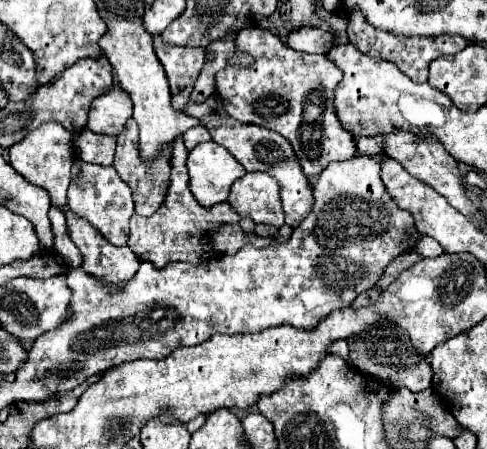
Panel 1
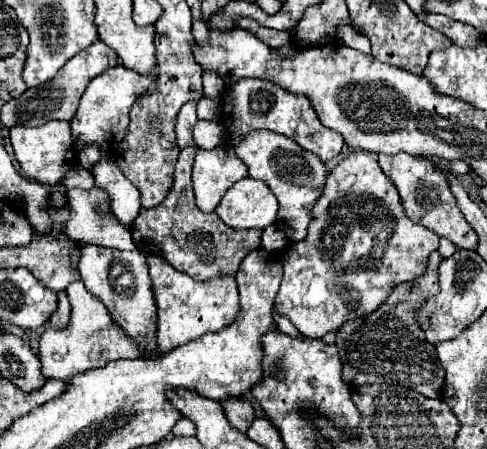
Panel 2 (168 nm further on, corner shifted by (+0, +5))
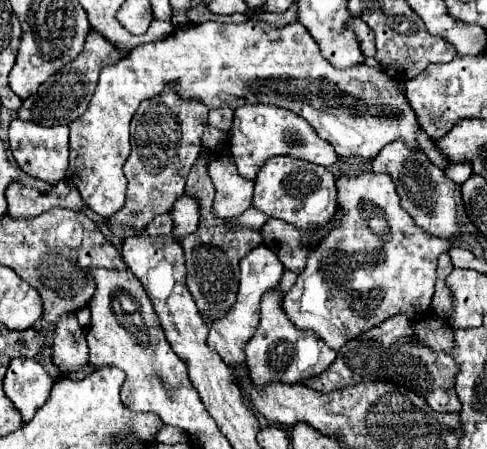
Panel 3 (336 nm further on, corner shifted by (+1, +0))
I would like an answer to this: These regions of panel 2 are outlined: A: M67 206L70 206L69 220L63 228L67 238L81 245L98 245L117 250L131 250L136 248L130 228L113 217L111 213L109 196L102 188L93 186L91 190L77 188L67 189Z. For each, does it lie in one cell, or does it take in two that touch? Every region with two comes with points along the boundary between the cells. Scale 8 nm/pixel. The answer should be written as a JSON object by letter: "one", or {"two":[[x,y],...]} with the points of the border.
{"A":"one"}

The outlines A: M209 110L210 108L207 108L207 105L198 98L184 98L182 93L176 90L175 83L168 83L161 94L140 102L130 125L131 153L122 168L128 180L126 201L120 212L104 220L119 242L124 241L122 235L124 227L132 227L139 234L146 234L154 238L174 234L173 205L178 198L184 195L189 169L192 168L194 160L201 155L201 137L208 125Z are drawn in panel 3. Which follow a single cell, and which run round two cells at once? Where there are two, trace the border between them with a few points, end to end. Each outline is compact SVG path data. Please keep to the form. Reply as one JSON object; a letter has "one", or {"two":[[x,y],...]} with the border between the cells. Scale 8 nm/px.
{"A":{"two":[[171,211],[167,210],[155,215],[145,225],[143,233]]}}

